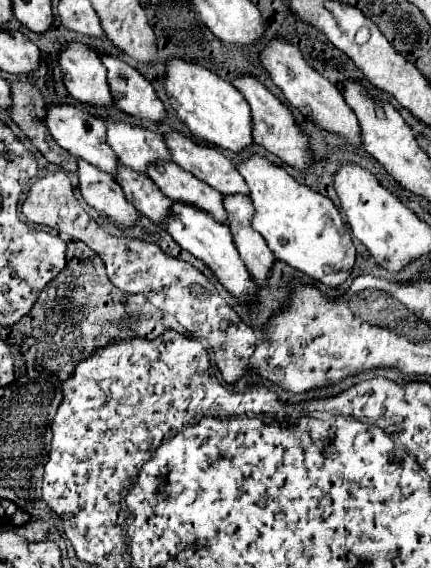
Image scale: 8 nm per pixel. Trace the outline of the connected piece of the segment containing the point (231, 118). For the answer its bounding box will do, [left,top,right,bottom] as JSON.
[162,57,252,151]

